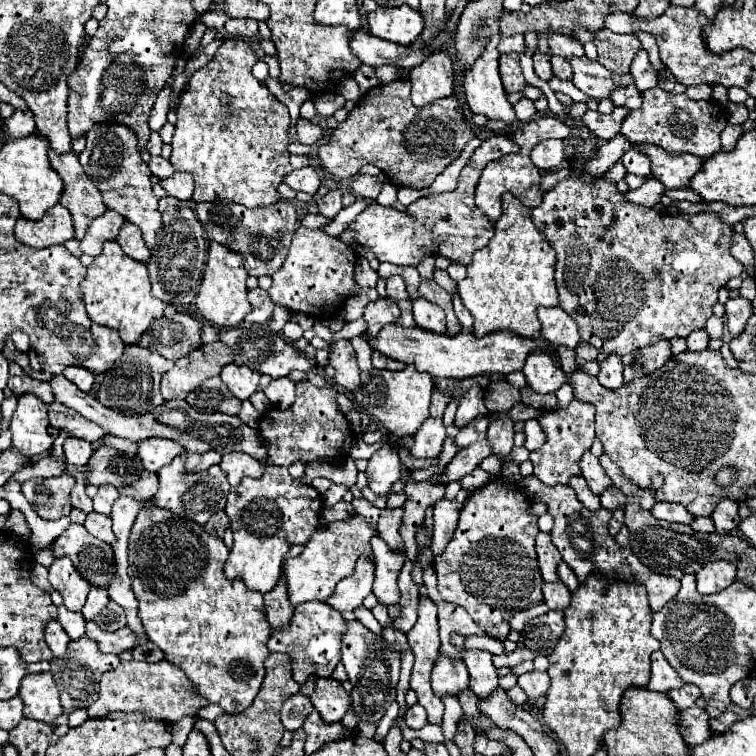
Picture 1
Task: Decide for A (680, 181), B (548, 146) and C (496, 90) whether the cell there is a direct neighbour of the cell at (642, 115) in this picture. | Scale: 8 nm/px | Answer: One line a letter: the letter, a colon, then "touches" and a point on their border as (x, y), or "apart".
A: touches (668, 151)
B: apart
C: apart

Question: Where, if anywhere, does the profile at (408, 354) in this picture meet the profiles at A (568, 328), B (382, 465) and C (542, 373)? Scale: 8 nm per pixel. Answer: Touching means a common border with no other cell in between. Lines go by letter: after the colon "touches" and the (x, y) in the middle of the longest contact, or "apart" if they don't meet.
A: touches (545, 340)
B: apart
C: touches (530, 352)

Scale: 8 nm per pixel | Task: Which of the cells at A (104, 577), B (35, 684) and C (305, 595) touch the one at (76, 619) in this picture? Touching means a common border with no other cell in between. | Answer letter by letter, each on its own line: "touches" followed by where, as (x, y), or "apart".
A: apart
B: apart
C: apart

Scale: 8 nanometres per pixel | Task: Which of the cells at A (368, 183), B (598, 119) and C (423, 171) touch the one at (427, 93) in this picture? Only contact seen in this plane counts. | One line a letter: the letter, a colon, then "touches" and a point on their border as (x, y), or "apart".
A: apart
B: apart
C: touches (427, 103)

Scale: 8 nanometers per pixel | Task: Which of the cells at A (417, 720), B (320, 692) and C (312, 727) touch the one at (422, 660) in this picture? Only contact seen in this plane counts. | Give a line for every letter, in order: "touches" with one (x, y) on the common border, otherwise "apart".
A: touches (424, 709)
B: apart
C: apart

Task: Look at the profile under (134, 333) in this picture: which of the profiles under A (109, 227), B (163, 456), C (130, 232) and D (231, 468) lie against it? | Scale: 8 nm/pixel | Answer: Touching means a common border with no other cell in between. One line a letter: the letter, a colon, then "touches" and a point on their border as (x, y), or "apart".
A: touches (102, 246)
B: apart
C: touches (128, 254)
D: apart

